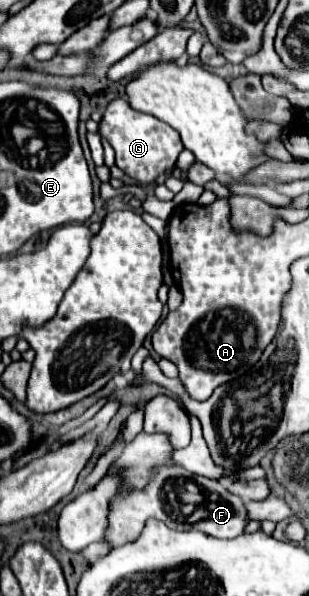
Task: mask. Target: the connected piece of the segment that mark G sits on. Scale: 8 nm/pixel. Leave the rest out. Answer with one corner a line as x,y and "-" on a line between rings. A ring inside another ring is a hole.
115,98
109,102
99,122
99,134
115,150
115,164
127,176
137,178
141,184
153,184
153,180
163,174
165,168
177,162
177,156
183,150
183,142
177,130
153,116
133,110
125,98

